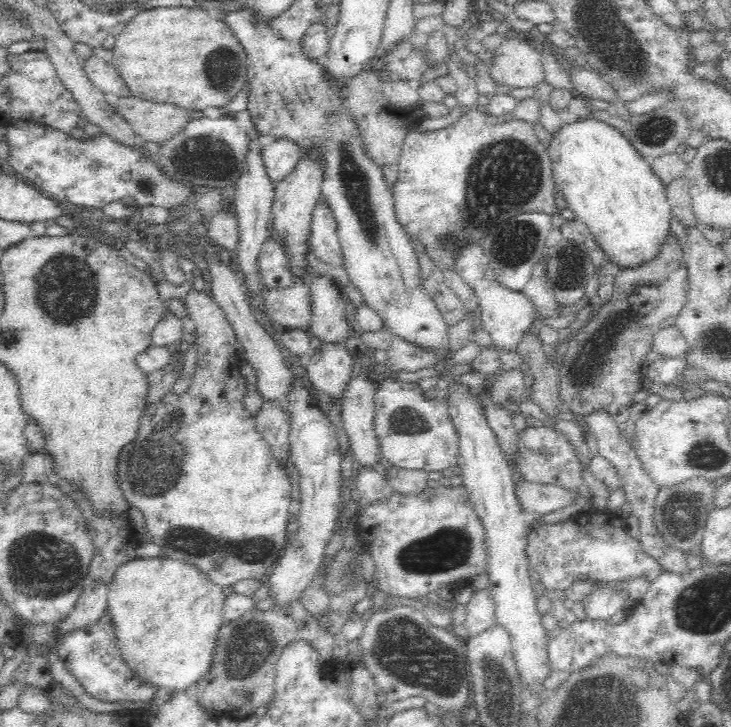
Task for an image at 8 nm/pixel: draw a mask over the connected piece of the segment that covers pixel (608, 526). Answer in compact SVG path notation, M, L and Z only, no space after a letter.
M591 508L551 524L537 518L535 516L530 524L529 561L550 594L556 589L566 590L573 582L586 578L622 580L645 576L653 580L662 571L661 564L644 550L641 541L628 534L628 523L621 513L599 512Z

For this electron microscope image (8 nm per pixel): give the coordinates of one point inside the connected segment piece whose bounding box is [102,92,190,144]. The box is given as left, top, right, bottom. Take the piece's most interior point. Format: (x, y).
(153, 121)

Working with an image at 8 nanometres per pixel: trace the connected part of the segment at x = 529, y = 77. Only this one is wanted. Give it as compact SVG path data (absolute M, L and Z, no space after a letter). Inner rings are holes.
M511 32L502 37L491 59L488 72L495 85L534 87L545 79L539 51L519 33Z

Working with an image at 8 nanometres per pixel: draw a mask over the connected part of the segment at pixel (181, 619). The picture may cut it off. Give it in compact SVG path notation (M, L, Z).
M141 557L123 564L114 575L112 583L108 585L107 596L107 614L111 617L111 622L115 628L115 639L121 656L124 658L126 665L140 677L145 683L152 686L164 686L172 692L191 692L195 690L197 682L210 672L214 664L214 654L217 648L217 642L220 636L220 630L224 621L225 596L223 588L214 584L197 566L182 562L181 560L166 559L164 557L153 557L146 559Z

